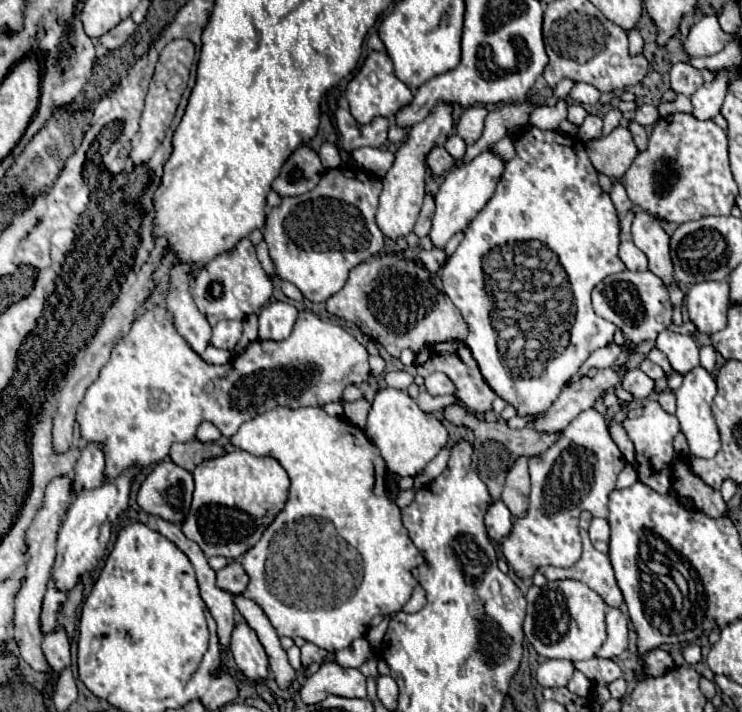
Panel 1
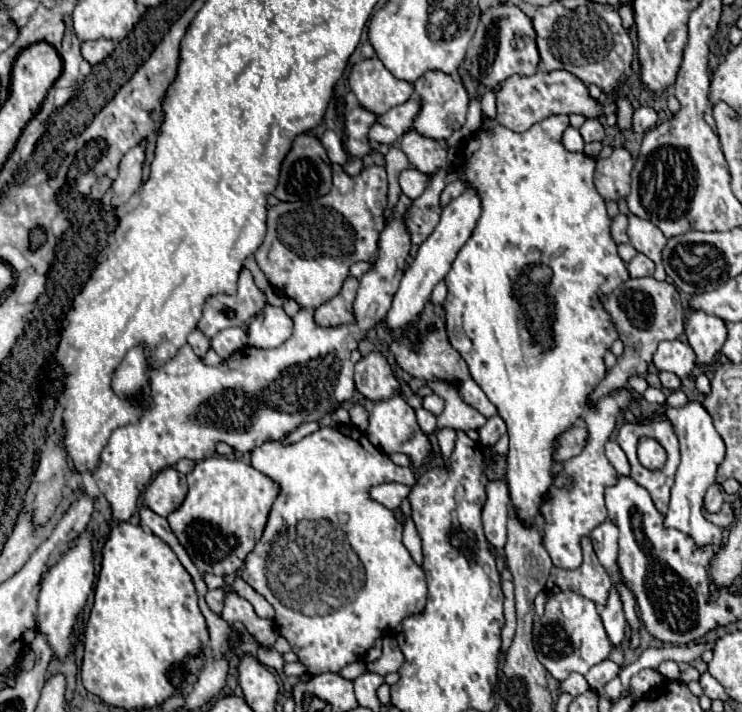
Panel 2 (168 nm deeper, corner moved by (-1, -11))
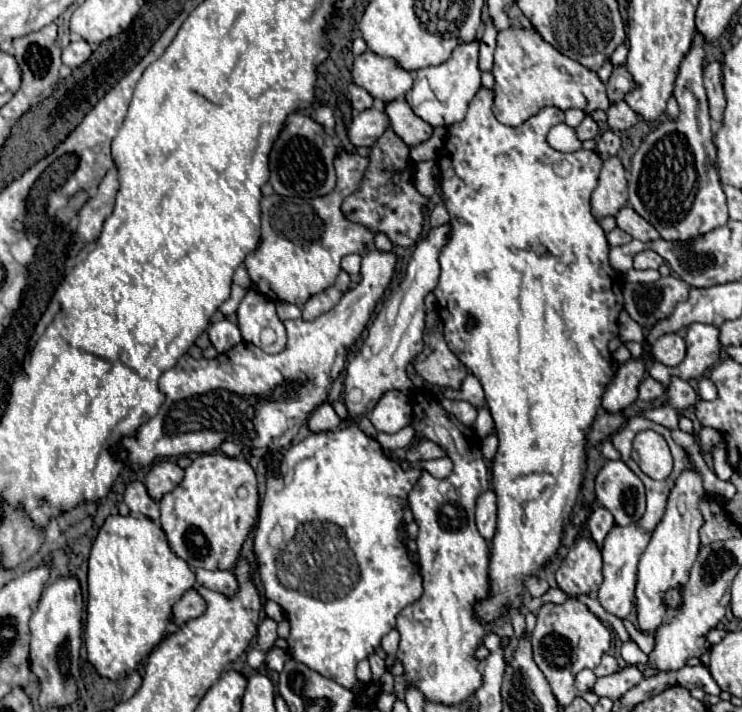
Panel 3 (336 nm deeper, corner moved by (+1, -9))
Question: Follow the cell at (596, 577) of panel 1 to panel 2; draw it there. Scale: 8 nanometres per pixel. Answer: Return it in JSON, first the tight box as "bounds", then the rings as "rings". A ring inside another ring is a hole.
{"bounds":[550,537,612,607],"rings":[[[582,537],[582,551],[584,551],[582,567],[574,569],[574,571],[552,569],[550,581],[560,591],[574,591],[578,595],[588,597],[598,607],[604,607],[606,599],[610,595],[610,589],[612,589],[612,581],[606,575],[604,567],[598,563],[590,537]]]}

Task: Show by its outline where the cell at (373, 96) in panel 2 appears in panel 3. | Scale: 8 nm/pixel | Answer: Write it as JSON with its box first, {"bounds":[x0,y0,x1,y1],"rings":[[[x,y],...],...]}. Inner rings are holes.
{"bounds":[352,51,412,101],"rings":[[[364,51],[354,59],[352,79],[380,101],[394,101],[412,89],[412,75],[406,69],[394,59],[380,57],[372,51]]]}

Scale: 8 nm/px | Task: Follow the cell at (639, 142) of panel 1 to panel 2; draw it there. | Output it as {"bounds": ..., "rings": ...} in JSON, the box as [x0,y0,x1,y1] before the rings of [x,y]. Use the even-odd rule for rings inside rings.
{"bounds":[618,99,634,131],"rings":[[[620,99],[618,103],[618,127],[622,129],[622,131],[632,131],[632,113],[634,113],[634,109],[632,109],[632,105],[630,105],[630,101],[628,99]]]}

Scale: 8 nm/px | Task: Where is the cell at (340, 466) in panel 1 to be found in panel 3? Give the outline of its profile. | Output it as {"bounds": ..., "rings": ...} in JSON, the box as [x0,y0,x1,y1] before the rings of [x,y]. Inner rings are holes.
{"bounds":[254,423,422,689],"rings":[[[349,423],[348,427],[336,432],[311,433],[304,441],[286,449],[284,457],[278,461],[278,467],[274,465],[274,471],[270,471],[270,475],[266,477],[266,493],[262,499],[262,507],[260,507],[260,515],[258,515],[258,529],[256,529],[256,537],[254,537],[254,553],[256,553],[256,561],[258,561],[260,581],[264,587],[264,597],[270,601],[276,601],[284,609],[286,619],[290,621],[292,629],[290,629],[290,637],[286,639],[288,653],[296,661],[308,665],[310,669],[318,671],[320,675],[336,681],[338,685],[344,685],[346,689],[352,689],[358,683],[356,673],[354,673],[356,665],[362,659],[368,659],[372,653],[376,653],[376,649],[380,647],[380,639],[390,629],[394,629],[396,615],[400,613],[400,609],[414,603],[422,595],[420,573],[412,565],[404,543],[398,537],[398,527],[402,521],[402,513],[408,507],[410,489],[412,489],[412,485],[408,479],[408,473],[396,461],[386,459],[382,455],[380,443],[376,439],[368,437],[366,433],[362,433],[356,423]]]}

